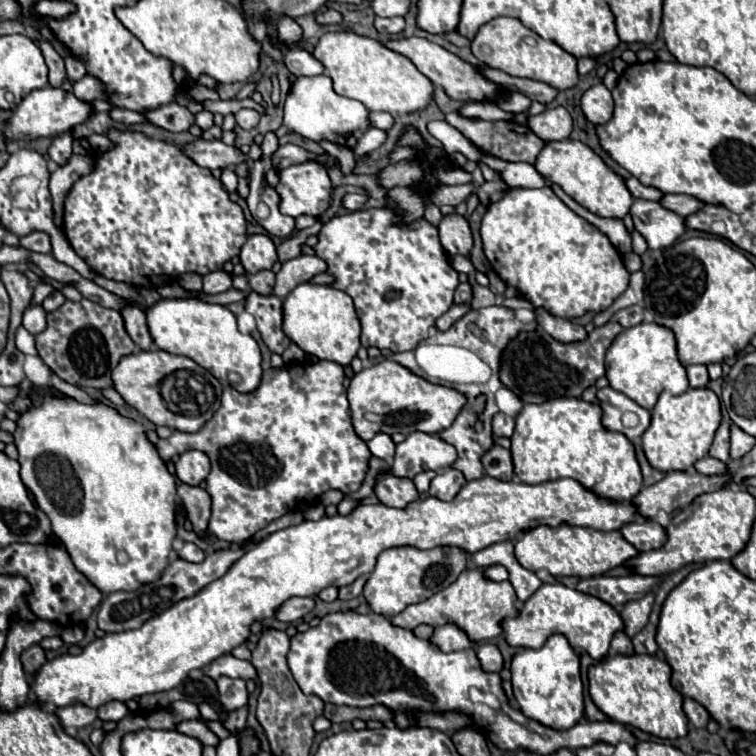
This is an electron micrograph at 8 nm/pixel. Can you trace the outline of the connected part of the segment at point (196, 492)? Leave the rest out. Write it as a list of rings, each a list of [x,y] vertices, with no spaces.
[[[180,483],[178,485],[178,497],[182,499],[182,503],[188,511],[188,519],[192,521],[196,533],[204,535],[206,523],[208,523],[208,517],[210,517],[210,505],[212,505],[212,499],[206,493],[206,489],[202,489],[198,485]]]

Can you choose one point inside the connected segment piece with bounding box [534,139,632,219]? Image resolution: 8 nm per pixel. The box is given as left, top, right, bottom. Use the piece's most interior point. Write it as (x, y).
(574, 166)

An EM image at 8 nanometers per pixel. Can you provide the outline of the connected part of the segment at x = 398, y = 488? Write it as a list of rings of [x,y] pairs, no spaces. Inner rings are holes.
[[[388,471],[388,473],[378,475],[376,497],[380,499],[380,503],[384,503],[388,507],[404,509],[408,503],[416,501],[420,495],[410,479],[398,479],[398,477],[390,475],[390,471]]]

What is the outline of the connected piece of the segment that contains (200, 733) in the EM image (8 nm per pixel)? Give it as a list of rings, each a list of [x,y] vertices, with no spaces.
[[[186,721],[186,723],[178,723],[178,731],[184,735],[190,735],[194,739],[198,739],[202,745],[212,745],[218,747],[220,739],[208,729],[206,723],[202,721]]]

